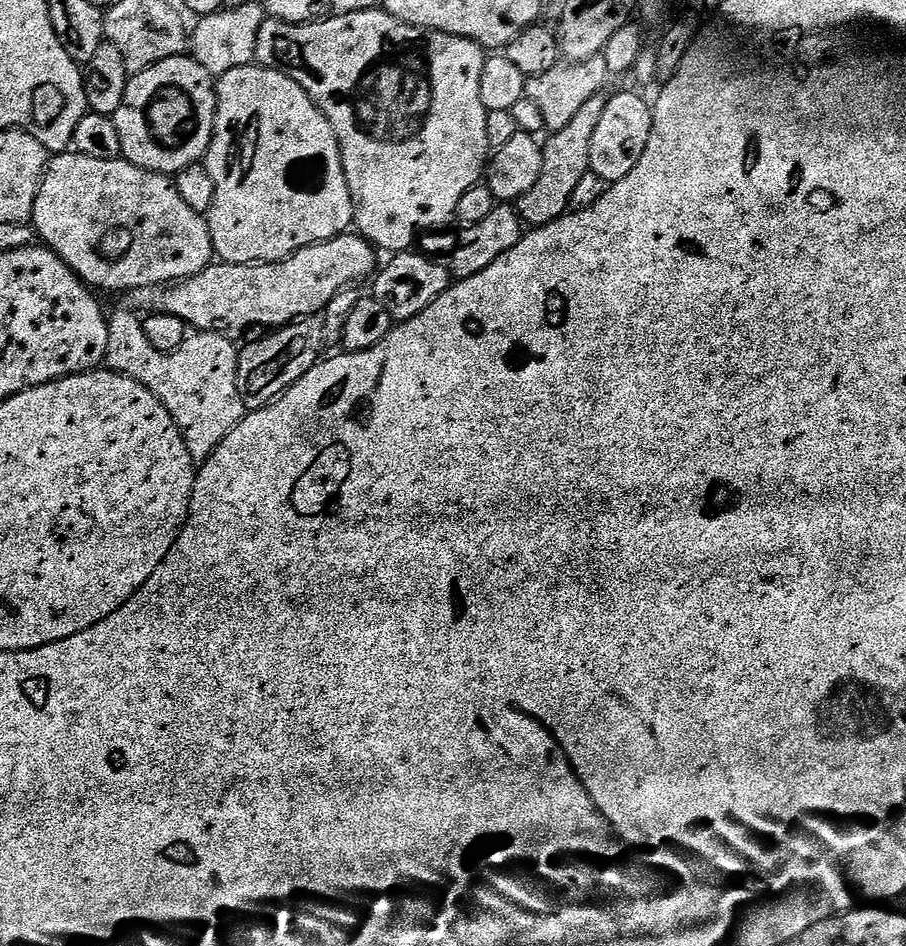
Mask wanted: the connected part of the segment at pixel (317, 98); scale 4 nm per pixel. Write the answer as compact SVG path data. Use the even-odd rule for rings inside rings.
M379 7L341 16L332 14L325 19L314 20L311 24L287 24L281 20L265 19L262 30L258 30L255 63L261 64L263 68L278 70L294 82L298 82L298 86L302 86L302 90L306 90L309 98L320 107L321 114L330 122L340 143L342 166L352 199L352 222L355 231L381 253L395 254L409 251L415 245L412 243L415 242L419 232L428 232L431 228L440 228L443 224L453 223L456 220L458 202L462 199L462 194L466 194L466 190L481 183L485 175L490 159L486 138L486 118L489 112L486 106L482 106L481 93L482 66L485 59L485 49L473 40L436 32L433 28L403 24L398 18L385 12L383 7Z

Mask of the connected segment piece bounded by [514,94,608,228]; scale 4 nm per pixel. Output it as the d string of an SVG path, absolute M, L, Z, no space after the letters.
M604 94L590 98L590 102L586 102L586 106L578 110L578 115L568 125L551 133L547 137L548 141L546 139L543 141L542 174L530 191L514 204L525 225L540 228L569 211L570 194L574 194L582 174L590 171L590 138L594 138L594 130L602 118L602 110L606 110L607 101L608 96Z

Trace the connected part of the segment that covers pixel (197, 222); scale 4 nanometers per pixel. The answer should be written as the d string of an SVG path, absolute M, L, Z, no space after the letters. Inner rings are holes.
M75 150L53 155L36 195L31 223L37 237L61 256L85 284L96 290L105 288L121 294L135 288L156 290L189 280L214 260L207 219L182 202L182 194L178 194L175 183L167 175L147 172L123 158L86 158Z

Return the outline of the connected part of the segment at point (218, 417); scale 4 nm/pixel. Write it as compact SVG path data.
M127 307L108 316L108 345L104 364L113 373L129 376L134 382L146 386L170 410L170 418L178 426L193 461L203 462L238 426L246 409L236 381L238 348L219 332L197 331L173 352L154 350L146 338L143 319Z

